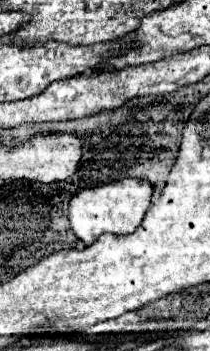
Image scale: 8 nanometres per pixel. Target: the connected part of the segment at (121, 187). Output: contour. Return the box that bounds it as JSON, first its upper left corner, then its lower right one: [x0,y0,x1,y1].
[69,177,153,245]

